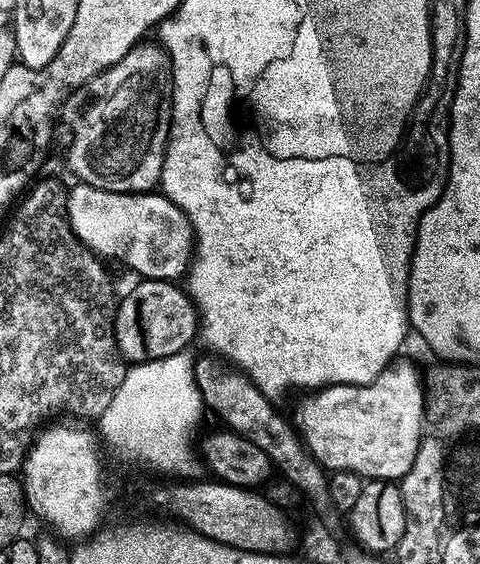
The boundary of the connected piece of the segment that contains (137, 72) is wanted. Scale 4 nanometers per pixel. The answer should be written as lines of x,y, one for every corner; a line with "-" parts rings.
149,42
138,43
115,65
89,80
87,89
65,100
63,119
65,115
69,126
69,167
74,180
99,189
130,193
149,193
160,184
167,128
173,114
173,66
164,46

